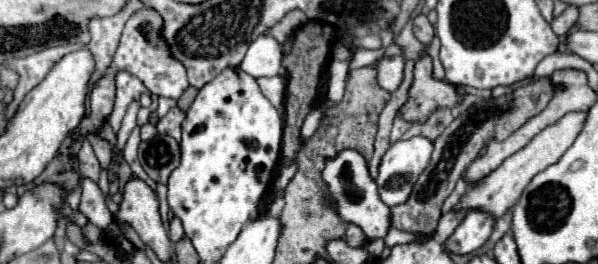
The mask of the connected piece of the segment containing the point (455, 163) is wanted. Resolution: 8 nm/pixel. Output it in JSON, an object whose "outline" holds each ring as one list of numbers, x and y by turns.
{"outline":[[538,79,526,87,520,87,500,99,490,99,484,103,478,103,470,107,466,113,456,117,444,133,434,141,432,161,428,163,428,169,420,173,410,197,406,203,392,207,392,227,408,233,434,233,438,219,442,215,442,203,452,193,456,181,460,179,462,171,478,157,482,147,496,137,498,141,504,141,508,135,512,135,516,129,520,129,528,119,538,115,546,109,548,101,552,99,554,87,548,83,548,79]]}

